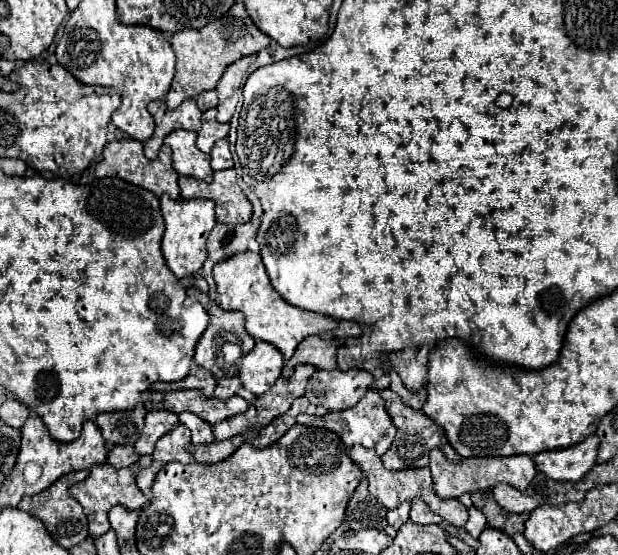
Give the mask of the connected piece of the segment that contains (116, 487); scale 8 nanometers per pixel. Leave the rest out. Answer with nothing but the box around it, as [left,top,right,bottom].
[69,458,149,538]

